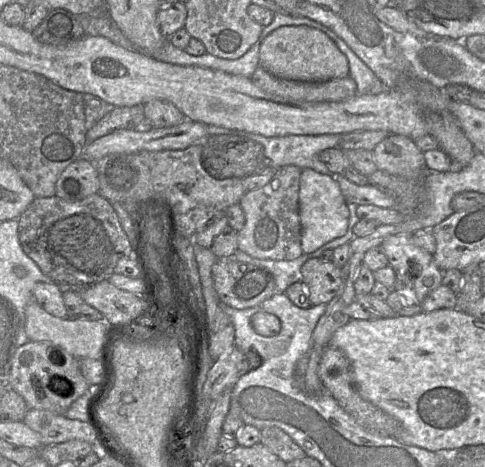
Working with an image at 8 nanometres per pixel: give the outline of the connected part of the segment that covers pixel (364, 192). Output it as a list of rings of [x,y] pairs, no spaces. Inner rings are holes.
[[[343,175],[335,176],[335,180],[340,187],[346,203],[375,205],[391,209],[395,208],[395,201],[393,198],[370,184],[363,186],[357,185],[347,180]]]

